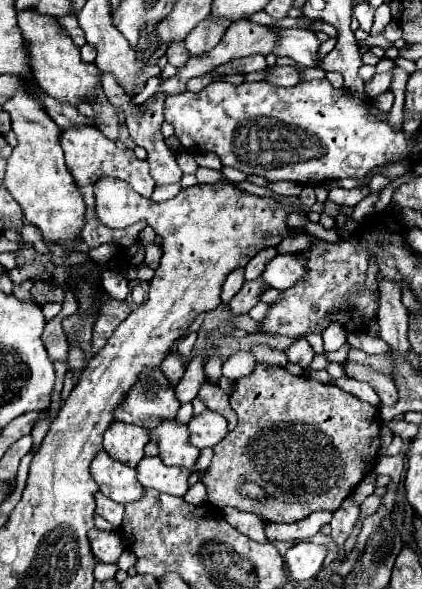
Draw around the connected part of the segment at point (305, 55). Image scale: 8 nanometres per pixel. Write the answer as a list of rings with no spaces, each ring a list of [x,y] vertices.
[[[280,29],[280,47],[276,49],[274,55],[292,57],[296,63],[300,63],[304,67],[318,67],[318,61],[324,59],[320,55],[320,41],[318,41],[316,33],[310,29]]]

